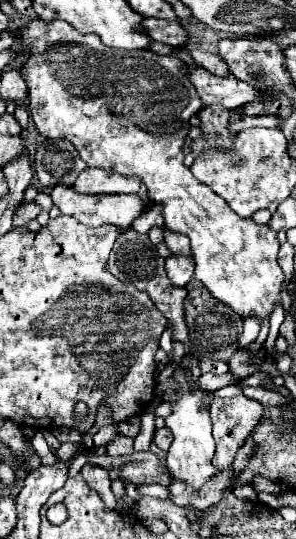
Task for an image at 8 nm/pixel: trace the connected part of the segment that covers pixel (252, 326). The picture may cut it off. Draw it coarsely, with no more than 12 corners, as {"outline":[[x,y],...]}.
{"outline":[[244,318],[238,346],[248,348],[260,332],[256,318]]}

